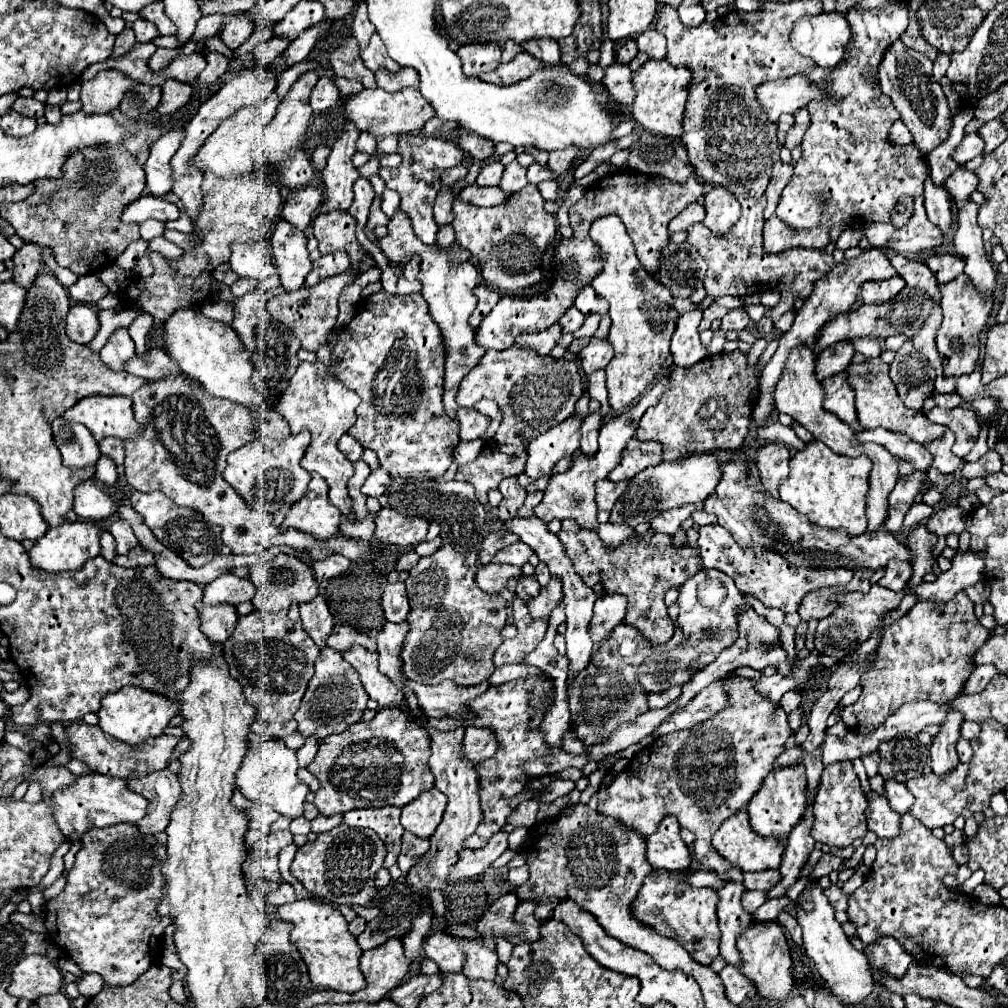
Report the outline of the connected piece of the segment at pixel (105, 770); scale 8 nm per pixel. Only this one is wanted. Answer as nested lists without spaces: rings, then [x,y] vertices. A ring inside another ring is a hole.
[[[83,720],[65,726],[65,734],[67,734],[67,740],[71,742],[71,758],[81,760],[83,764],[87,764],[89,770],[93,770],[97,774],[125,778],[125,780],[141,778],[151,772],[167,768],[167,760],[175,748],[175,744],[179,742],[177,736],[159,736],[155,740],[145,740],[139,746],[131,746],[131,744],[125,744],[121,740],[107,736],[99,726],[89,726]]]

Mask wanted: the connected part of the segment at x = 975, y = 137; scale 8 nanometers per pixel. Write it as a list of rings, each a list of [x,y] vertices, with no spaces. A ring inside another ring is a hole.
[[[965,134],[963,142],[955,148],[955,152],[951,154],[951,158],[957,164],[965,164],[969,160],[973,160],[975,156],[979,156],[983,152],[983,140],[979,134]]]

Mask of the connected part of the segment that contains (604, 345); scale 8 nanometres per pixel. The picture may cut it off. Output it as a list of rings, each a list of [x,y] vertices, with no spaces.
[[[591,338],[589,344],[579,352],[579,360],[583,364],[585,374],[593,374],[593,372],[605,368],[609,364],[611,356],[613,356],[611,344],[601,338]]]

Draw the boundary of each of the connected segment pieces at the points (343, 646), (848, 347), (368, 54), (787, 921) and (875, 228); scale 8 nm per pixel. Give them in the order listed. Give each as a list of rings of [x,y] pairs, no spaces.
[[[335,626],[333,632],[331,632],[331,636],[327,638],[327,646],[335,648],[335,650],[339,650],[339,652],[345,652],[345,650],[349,648],[349,644],[353,644],[353,642],[363,644],[365,648],[371,648],[371,650],[377,648],[375,638],[367,636],[365,632],[355,630],[353,626]]]
[[[849,340],[833,344],[831,348],[827,348],[827,352],[823,352],[823,356],[819,356],[819,360],[817,360],[819,380],[825,380],[829,376],[835,376],[835,374],[843,372],[849,366],[853,354],[855,354],[855,348]]]
[[[373,34],[367,48],[361,50],[361,60],[363,64],[369,68],[369,70],[379,70],[379,68],[387,68],[389,72],[397,72],[399,70],[399,64],[395,64],[389,56],[387,56],[387,50],[383,48],[383,42],[379,38],[379,34]]]
[[[781,912],[779,914],[779,924],[783,926],[783,930],[789,934],[789,938],[793,940],[793,944],[797,948],[801,948],[801,928],[797,924],[797,920],[789,914],[789,912]]]
[[[872,222],[866,224],[864,227],[865,235],[871,247],[883,247],[886,241],[891,237],[891,234],[895,231],[895,227],[891,222]]]

